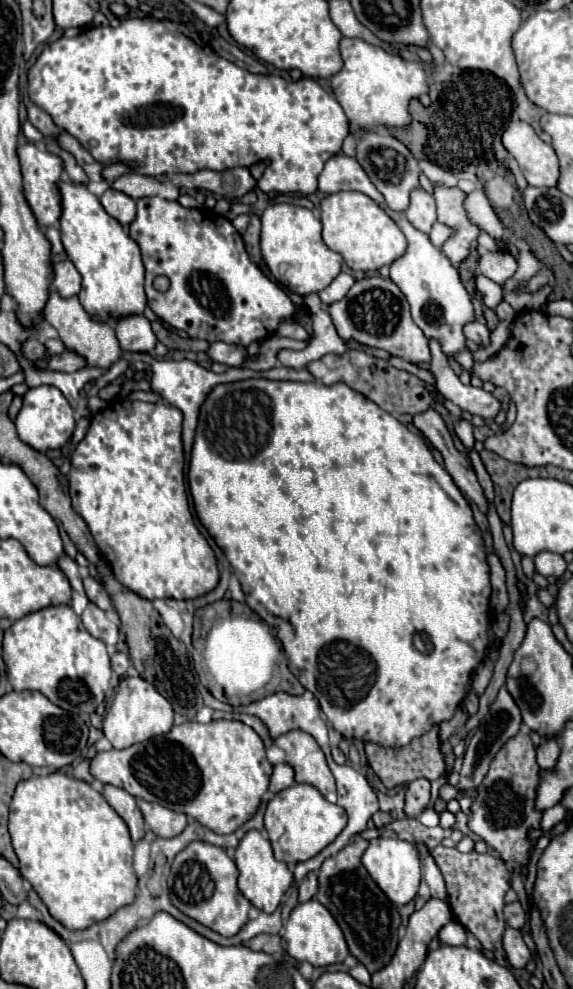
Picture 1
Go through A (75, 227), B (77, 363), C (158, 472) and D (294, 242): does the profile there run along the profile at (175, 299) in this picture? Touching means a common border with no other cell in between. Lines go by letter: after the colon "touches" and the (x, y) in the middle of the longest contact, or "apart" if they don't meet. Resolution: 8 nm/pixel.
A: touches (142, 263)
B: apart
C: apart
D: touches (275, 281)

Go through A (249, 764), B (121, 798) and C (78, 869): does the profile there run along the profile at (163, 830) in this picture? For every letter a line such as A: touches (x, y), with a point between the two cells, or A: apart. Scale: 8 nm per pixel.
A: touches (164, 806)
B: touches (141, 813)
C: apart

